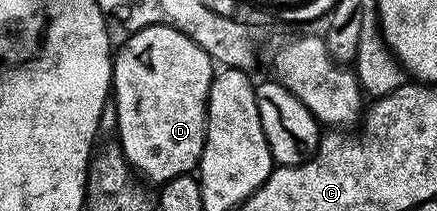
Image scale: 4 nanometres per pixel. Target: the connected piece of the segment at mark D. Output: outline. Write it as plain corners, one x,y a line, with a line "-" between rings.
149,26
133,31
129,37
119,50
117,47
112,58
112,97
118,117
116,142
122,147
122,155
130,167
147,183
161,184
191,173
202,159
206,139
206,101
216,66
204,48
188,40
184,32
176,32
176,28

